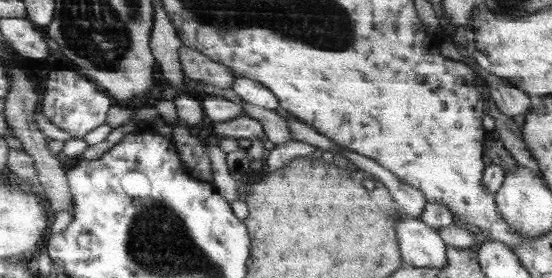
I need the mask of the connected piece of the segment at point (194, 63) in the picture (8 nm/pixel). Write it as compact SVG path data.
M186 45L181 49L181 62L190 83L198 82L220 89L230 89L238 78L227 65L218 63L205 53Z

